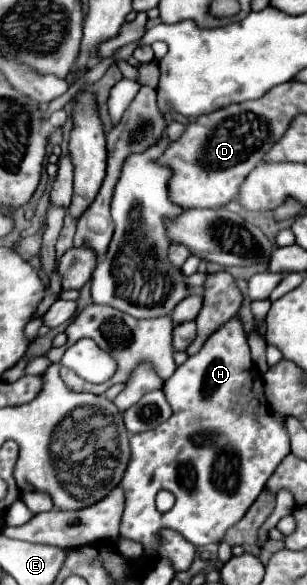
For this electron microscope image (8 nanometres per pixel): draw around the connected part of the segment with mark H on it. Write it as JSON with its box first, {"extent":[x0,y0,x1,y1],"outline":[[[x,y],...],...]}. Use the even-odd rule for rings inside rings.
{"extent":[119,318,291,566],"outline":[[[239,318],[229,320],[223,328],[211,334],[201,352],[187,358],[187,362],[179,366],[171,376],[171,384],[169,380],[165,382],[163,390],[173,408],[173,416],[159,424],[155,430],[131,436],[131,460],[119,484],[125,490],[125,512],[121,518],[119,538],[143,544],[139,566],[147,566],[147,560],[157,556],[163,528],[179,532],[197,548],[211,542],[221,542],[227,528],[243,518],[247,508],[263,492],[265,482],[275,472],[279,462],[291,452],[287,428],[273,416],[267,404],[263,378],[255,368],[247,344],[247,334]],[[159,490],[171,490],[175,494],[175,506],[165,514],[155,508],[155,494]]]}

